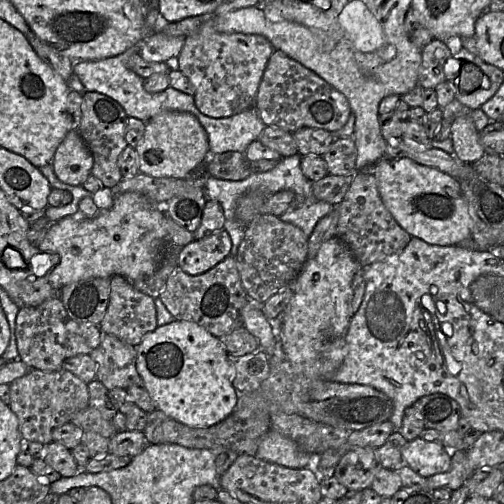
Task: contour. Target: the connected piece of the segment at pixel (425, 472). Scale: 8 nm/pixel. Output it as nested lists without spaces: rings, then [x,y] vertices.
[[[420,437],[407,441],[401,454],[404,464],[426,478],[445,473],[451,467],[451,450]]]

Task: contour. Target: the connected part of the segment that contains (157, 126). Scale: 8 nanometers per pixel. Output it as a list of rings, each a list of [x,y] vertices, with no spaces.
[[[164,111],[151,118],[134,148],[140,173],[152,177],[188,179],[209,159],[207,133],[197,118],[186,112]]]

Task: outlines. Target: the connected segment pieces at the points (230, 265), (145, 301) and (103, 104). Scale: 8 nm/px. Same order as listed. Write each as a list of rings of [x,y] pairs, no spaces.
[[[229,255],[203,274],[189,275],[177,268],[159,299],[176,320],[194,322],[220,338],[243,326],[243,308],[249,297],[242,288],[235,257]]]
[[[122,276],[110,277],[109,303],[99,327],[104,334],[113,335],[123,342],[137,347],[147,333],[158,327],[154,298],[137,290],[132,282]]]
[[[86,91],[82,97],[82,116],[77,132],[93,156],[91,175],[98,178],[104,187],[112,189],[123,180],[118,157],[128,146],[125,140],[128,116],[117,101],[102,93]]]

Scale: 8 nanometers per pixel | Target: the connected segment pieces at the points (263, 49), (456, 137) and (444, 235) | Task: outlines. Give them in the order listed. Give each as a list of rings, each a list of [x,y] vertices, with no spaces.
[[[214,18],[207,20],[198,31],[186,37],[177,57],[178,70],[194,88],[194,103],[204,115],[213,118],[229,117],[254,107],[254,99],[270,56],[275,51],[270,41],[257,34],[221,33],[214,26]]]
[[[461,116],[454,120],[450,138],[453,143],[454,156],[465,163],[476,162],[486,154],[470,116]]]
[[[383,157],[368,171],[376,178],[386,209],[412,237],[440,246],[459,246],[470,240],[469,206],[457,179],[408,158]]]

